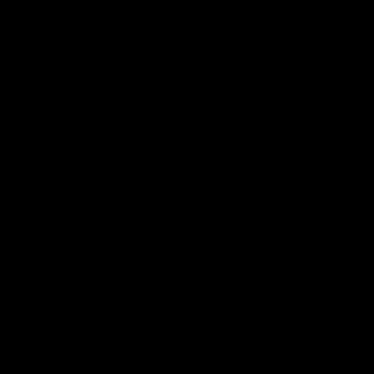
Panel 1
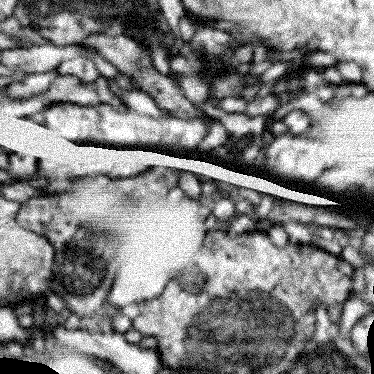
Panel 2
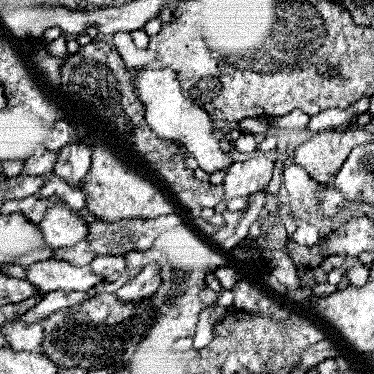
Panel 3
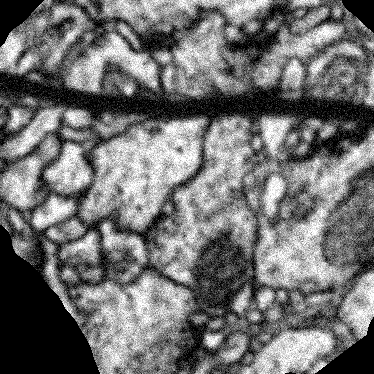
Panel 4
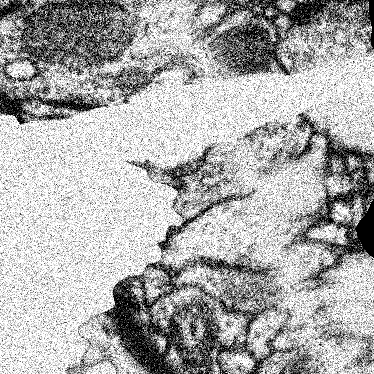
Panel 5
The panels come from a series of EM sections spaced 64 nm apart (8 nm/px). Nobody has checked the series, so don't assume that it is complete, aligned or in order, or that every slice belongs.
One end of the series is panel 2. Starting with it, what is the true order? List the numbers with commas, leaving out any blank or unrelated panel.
2, 3, 5, 4

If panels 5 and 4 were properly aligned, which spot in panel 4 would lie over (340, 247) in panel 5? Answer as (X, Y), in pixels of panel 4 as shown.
(60, 196)

